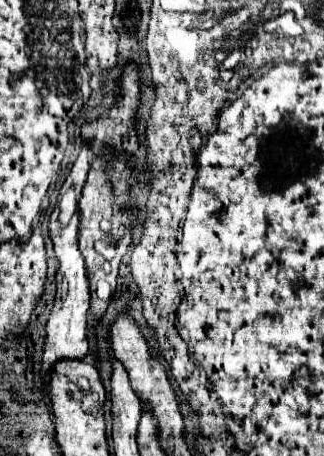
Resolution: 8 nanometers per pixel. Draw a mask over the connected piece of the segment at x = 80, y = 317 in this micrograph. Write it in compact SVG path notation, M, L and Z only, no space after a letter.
M60 209L50 215L50 237L54 243L56 259L60 263L58 275L56 275L56 303L50 313L48 325L46 325L46 345L44 345L44 363L42 371L50 371L52 365L62 359L82 359L90 353L90 345L86 339L86 325L88 325L88 307L90 307L90 287L86 281L86 263L82 259L80 247L78 247L78 211L70 215L66 223L60 221Z

